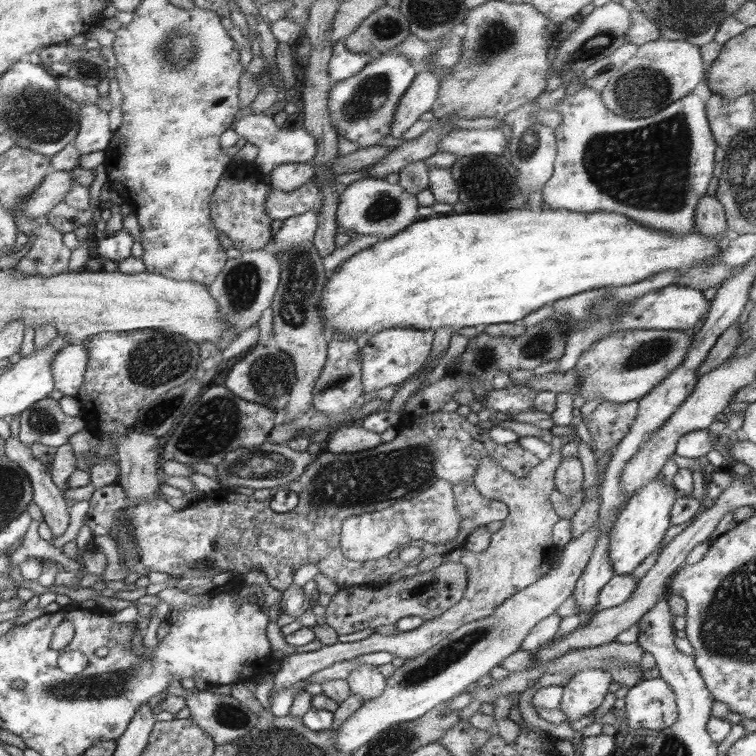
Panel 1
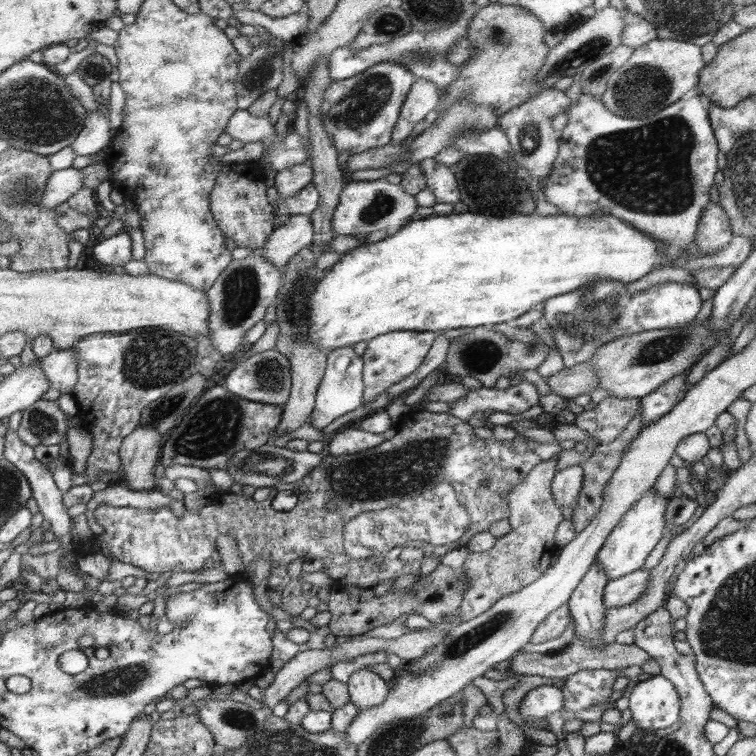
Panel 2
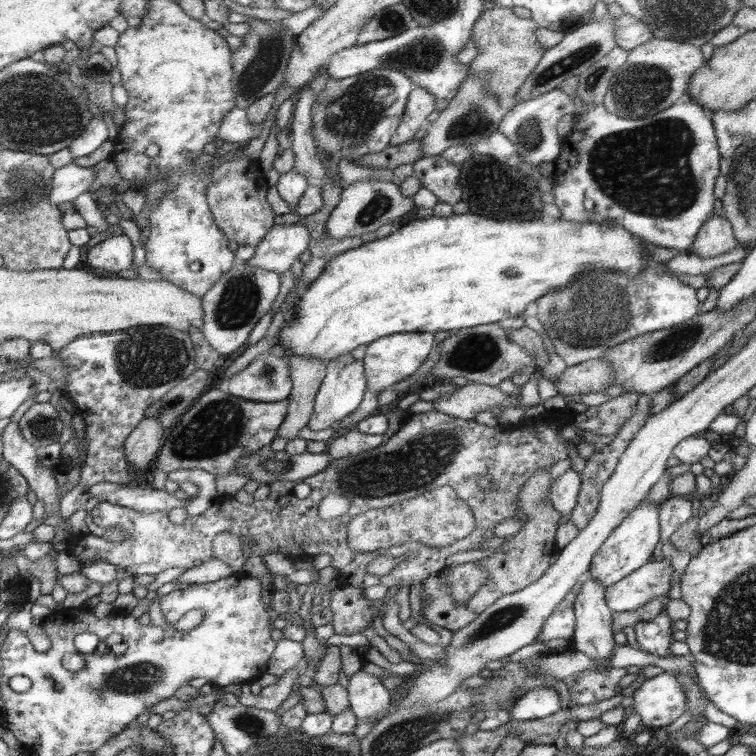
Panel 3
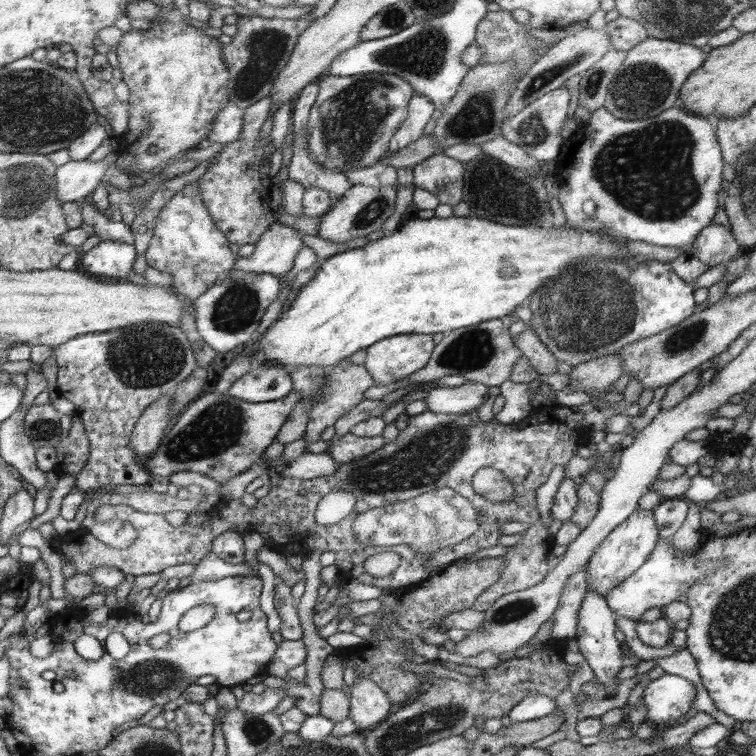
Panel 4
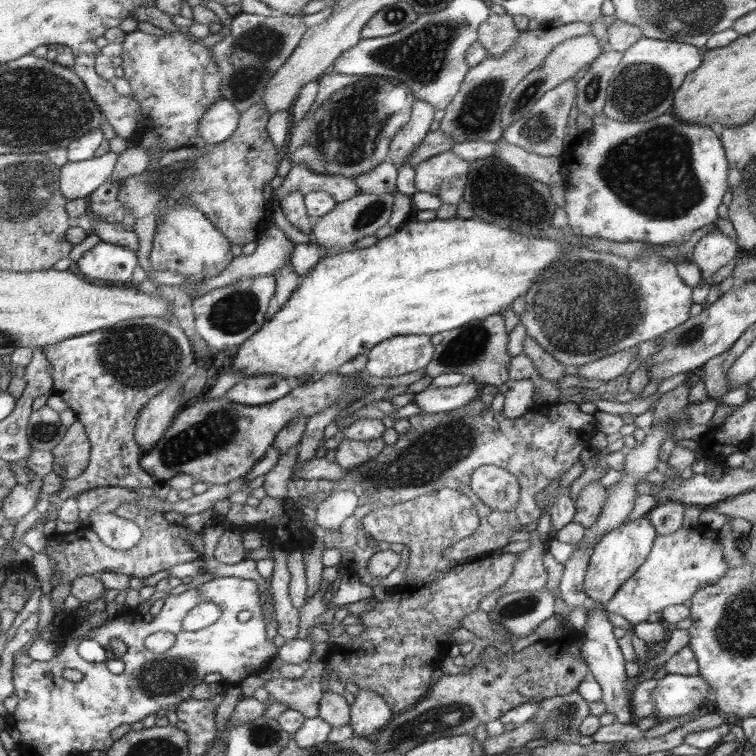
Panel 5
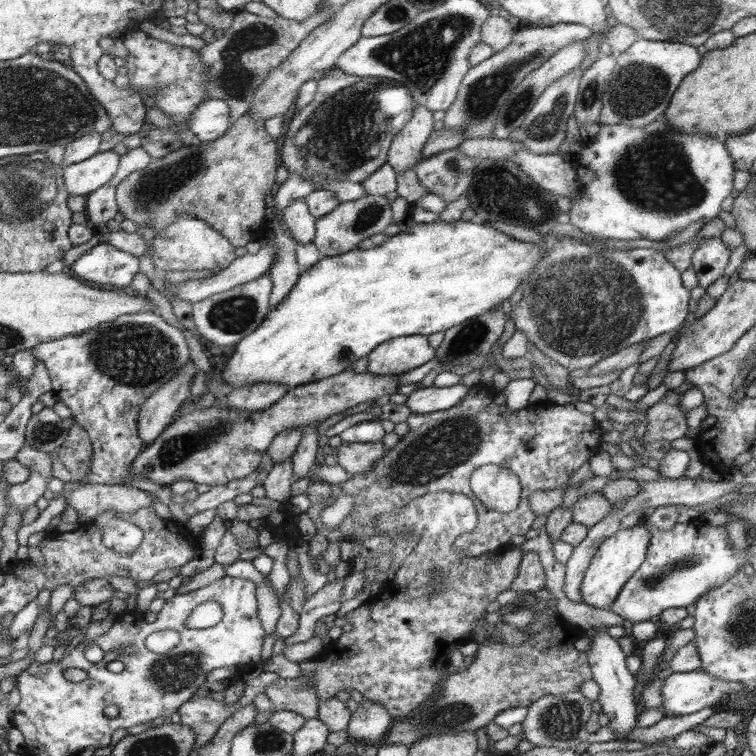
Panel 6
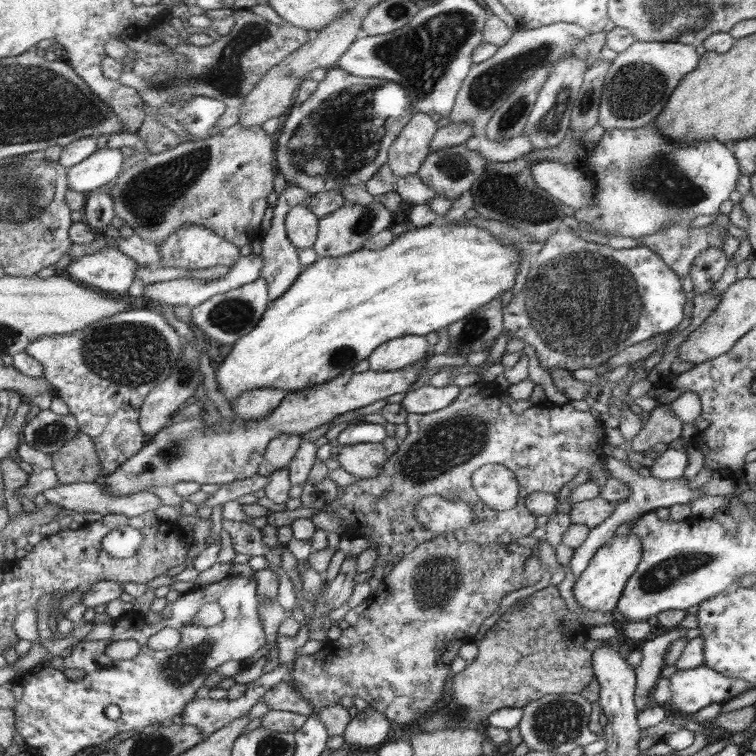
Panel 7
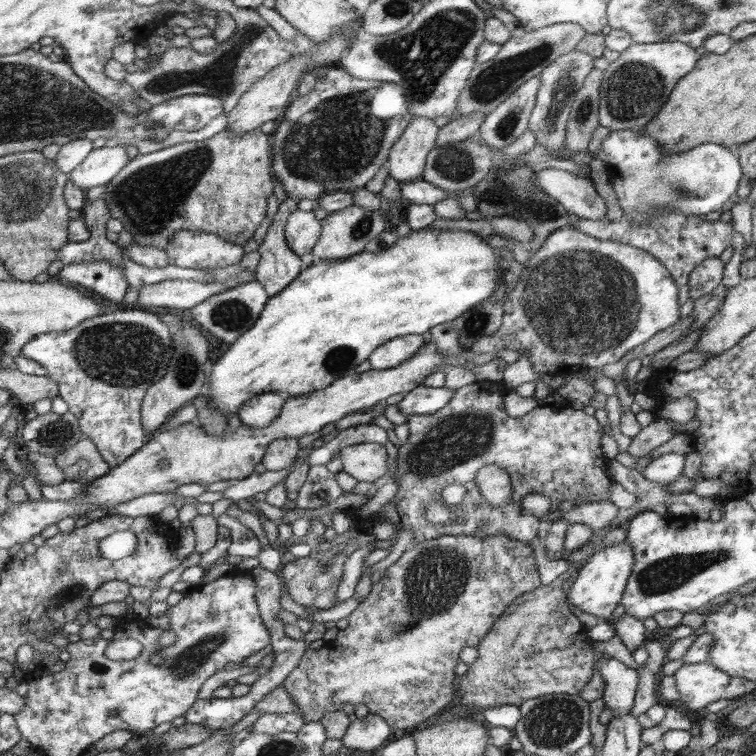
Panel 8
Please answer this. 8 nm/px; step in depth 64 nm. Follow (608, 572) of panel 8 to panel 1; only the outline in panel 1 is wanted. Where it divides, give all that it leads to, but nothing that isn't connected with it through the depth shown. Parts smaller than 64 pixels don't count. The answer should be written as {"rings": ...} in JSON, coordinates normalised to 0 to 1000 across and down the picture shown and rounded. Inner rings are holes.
{"rings":[[[870,628],[869,632],[847,647],[841,647],[836,660],[820,676],[807,704],[804,737],[807,737],[813,761],[839,757],[860,733],[866,730],[882,701],[889,696],[886,693],[886,675],[892,669],[894,657],[899,655],[901,652],[893,643],[882,640],[874,628]]]}

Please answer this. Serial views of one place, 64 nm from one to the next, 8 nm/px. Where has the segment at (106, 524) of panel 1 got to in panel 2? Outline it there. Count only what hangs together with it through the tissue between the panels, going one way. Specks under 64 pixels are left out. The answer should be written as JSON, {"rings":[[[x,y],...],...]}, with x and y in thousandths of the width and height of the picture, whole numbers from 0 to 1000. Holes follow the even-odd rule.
{"rings":[[[151,640],[123,652],[122,659],[114,667],[112,683],[120,704],[126,709],[134,709],[139,700],[124,681],[124,675],[132,672],[132,667],[143,667],[148,671],[206,673],[217,671],[217,668],[228,668],[229,663],[230,659],[212,648],[180,651],[180,648],[172,648],[163,640]]]}

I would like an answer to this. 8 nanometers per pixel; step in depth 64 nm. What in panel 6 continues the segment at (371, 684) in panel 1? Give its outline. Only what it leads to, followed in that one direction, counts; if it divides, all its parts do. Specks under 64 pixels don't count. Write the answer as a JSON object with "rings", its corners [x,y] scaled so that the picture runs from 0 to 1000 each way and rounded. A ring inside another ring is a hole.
{"rings":[[[480,922],[471,939],[464,943],[463,955],[458,963],[460,976],[504,985],[520,954],[511,935]]]}

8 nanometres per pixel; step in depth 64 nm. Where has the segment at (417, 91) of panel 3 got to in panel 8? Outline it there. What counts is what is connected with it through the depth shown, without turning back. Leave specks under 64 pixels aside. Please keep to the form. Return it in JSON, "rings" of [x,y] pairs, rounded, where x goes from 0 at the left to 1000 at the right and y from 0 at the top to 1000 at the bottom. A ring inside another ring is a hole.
{"rings":[[[546,155],[521,190],[513,209],[515,230],[526,241],[558,235],[563,208],[573,198],[577,177],[582,172],[574,160],[563,155]]]}

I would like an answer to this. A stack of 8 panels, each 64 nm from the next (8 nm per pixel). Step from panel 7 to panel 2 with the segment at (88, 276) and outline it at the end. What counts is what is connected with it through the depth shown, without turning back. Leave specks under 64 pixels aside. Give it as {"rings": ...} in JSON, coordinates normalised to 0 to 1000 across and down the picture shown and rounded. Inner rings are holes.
{"rings":[[[164,303],[146,315],[130,319],[122,328],[122,343],[138,349],[144,357],[149,352],[167,352],[169,345],[175,345],[175,317],[172,310]]]}

